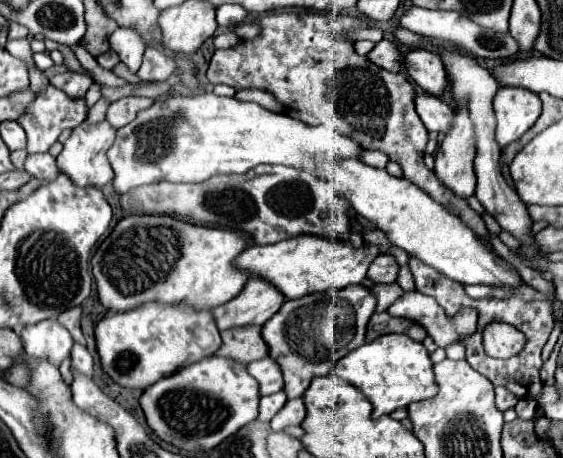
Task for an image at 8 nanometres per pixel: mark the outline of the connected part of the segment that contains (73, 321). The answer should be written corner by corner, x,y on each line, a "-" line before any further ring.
81,307
69,309
63,315
59,315
59,323
63,323
67,327
67,331
71,333
71,337
73,337
75,343
83,343
85,345
85,337
81,333
81,315
83,315

